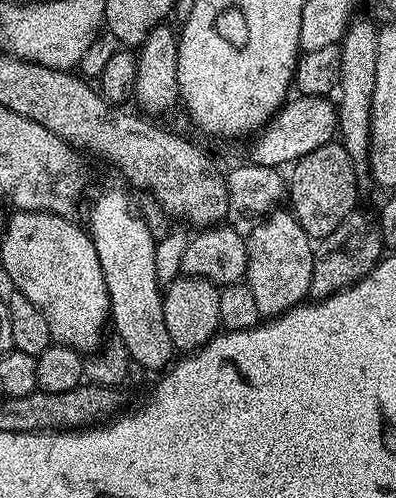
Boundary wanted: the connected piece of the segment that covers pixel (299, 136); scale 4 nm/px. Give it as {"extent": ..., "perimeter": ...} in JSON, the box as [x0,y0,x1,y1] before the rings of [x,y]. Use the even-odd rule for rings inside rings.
{"extent":[251,96,339,167],"perimeter":[[[292,96],[284,101],[275,116],[254,134],[251,145],[252,165],[270,165],[272,167],[290,166],[299,161],[309,151],[317,151],[317,147],[332,144],[336,140],[339,128],[339,114],[334,104],[330,105],[327,97]]]}

